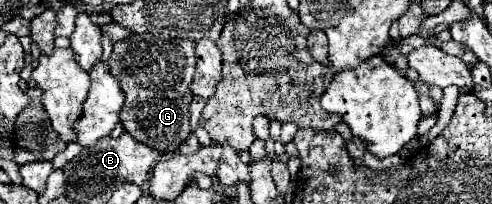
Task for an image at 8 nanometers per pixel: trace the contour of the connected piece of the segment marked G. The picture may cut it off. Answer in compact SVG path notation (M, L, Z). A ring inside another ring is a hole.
M130 34L128 38L114 44L114 50L108 58L108 70L118 80L124 92L124 108L120 112L120 122L124 128L142 144L158 148L166 154L178 150L178 146L190 136L190 112L188 106L192 102L190 82L196 70L196 50L192 40L160 40L160 36L152 34Z

